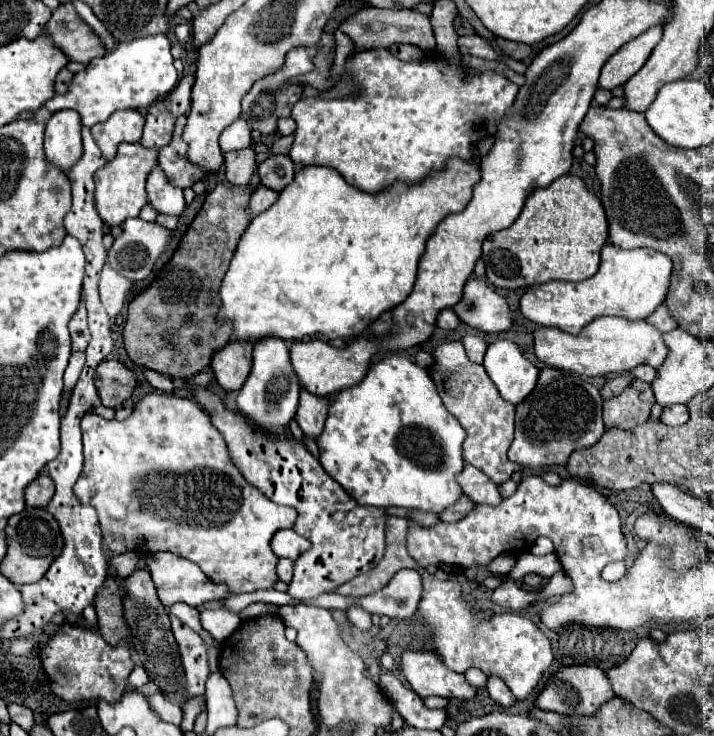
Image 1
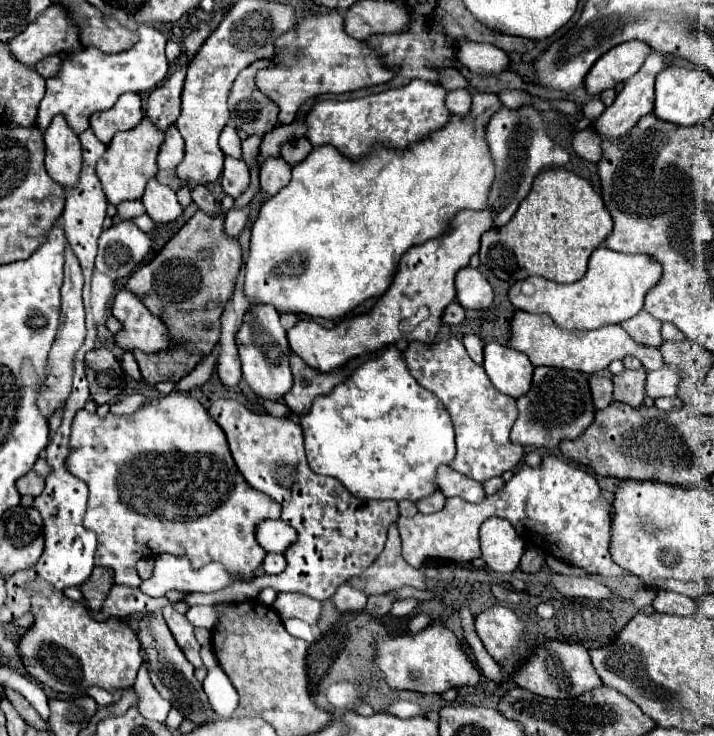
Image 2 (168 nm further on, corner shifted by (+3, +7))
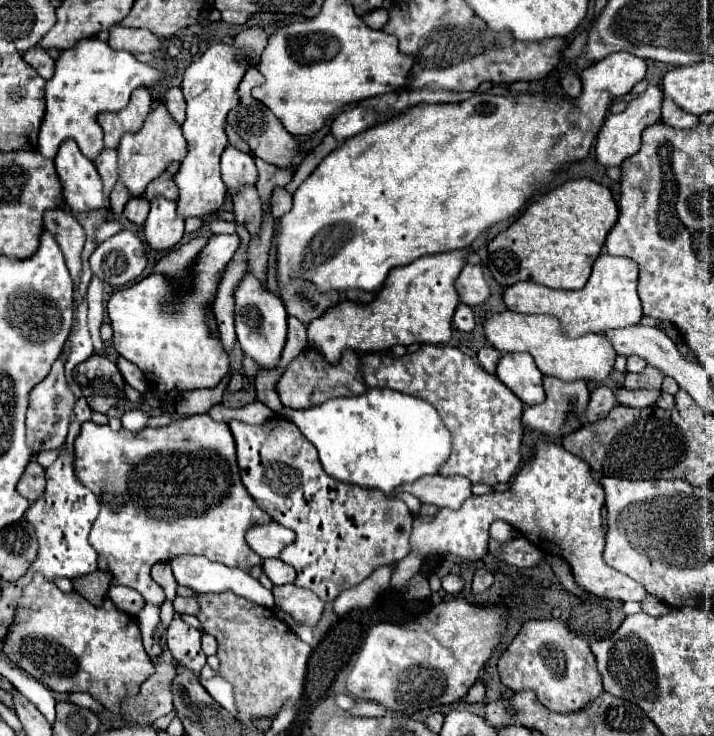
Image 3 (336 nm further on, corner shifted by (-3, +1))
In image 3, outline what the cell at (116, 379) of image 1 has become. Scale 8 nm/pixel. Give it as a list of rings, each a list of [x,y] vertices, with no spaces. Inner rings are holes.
[[[91,355],[75,367],[73,377],[93,411],[107,413],[125,397],[125,381],[117,365],[103,355]]]

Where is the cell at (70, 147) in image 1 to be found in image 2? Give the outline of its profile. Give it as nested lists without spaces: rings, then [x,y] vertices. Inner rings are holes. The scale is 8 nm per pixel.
[[[55,115],[45,129],[45,169],[63,187],[77,183],[81,171],[81,143],[77,133],[67,127],[63,115]]]

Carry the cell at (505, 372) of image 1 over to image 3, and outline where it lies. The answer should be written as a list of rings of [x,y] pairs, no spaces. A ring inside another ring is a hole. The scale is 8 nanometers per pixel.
[[[507,353],[497,365],[497,377],[525,405],[537,405],[545,399],[543,373],[529,353]]]

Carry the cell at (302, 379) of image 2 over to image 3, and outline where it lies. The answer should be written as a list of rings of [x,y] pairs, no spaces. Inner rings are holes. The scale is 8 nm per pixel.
[[[307,347],[301,353],[307,353],[307,355],[297,355],[287,365],[285,373],[275,385],[279,399],[285,407],[307,409],[307,407],[321,405],[323,401],[329,401],[331,397],[353,397],[353,395],[367,391],[367,385],[359,373],[359,357],[355,355],[355,351],[345,349],[343,357],[337,363],[329,363],[323,355],[319,355],[315,347]]]

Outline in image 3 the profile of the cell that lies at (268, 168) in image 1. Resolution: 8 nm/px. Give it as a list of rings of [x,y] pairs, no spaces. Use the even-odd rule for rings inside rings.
[[[277,187],[277,189],[271,193],[269,209],[271,209],[271,215],[273,215],[275,221],[279,221],[285,213],[289,213],[289,211],[291,211],[291,205],[293,205],[293,197],[291,197],[285,189]]]

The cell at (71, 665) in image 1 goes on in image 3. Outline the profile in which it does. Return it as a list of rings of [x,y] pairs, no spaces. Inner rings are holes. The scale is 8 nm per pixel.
[[[35,573],[33,581],[23,589],[23,595],[19,597],[15,621],[9,625],[7,637],[3,639],[3,653],[17,667],[27,671],[31,677],[39,679],[51,691],[57,693],[87,691],[111,713],[121,713],[123,699],[137,695],[143,681],[147,681],[155,673],[155,667],[149,661],[141,643],[137,617],[127,617],[127,613],[119,613],[119,609],[111,605],[109,597],[105,597],[101,607],[95,607],[75,591],[63,593],[61,589],[55,587],[55,583],[47,581],[41,573]]]

